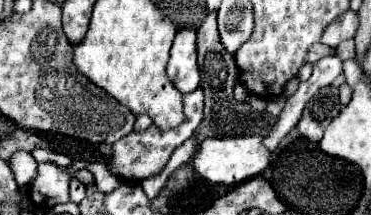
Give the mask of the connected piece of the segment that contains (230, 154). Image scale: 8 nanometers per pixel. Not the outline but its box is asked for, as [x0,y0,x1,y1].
[191,135,269,185]

